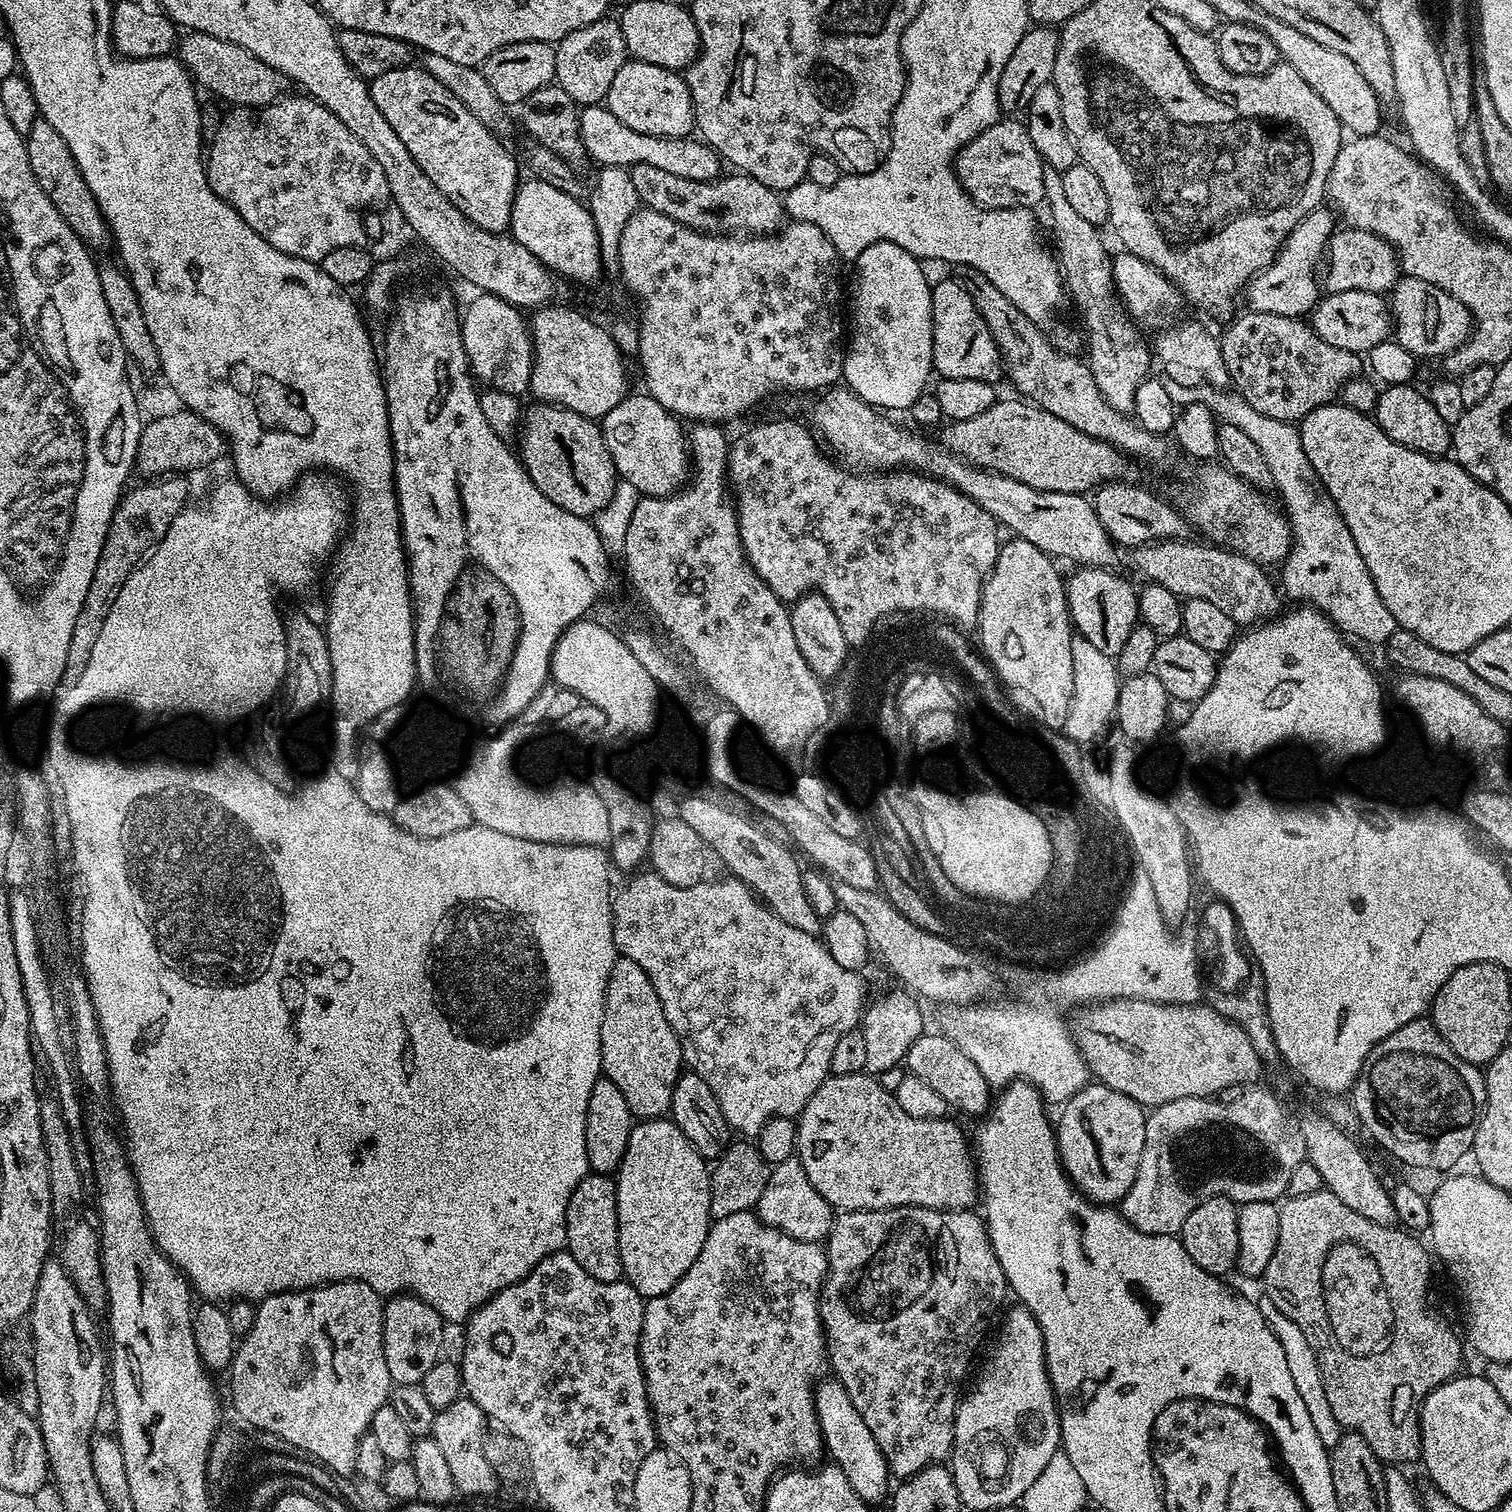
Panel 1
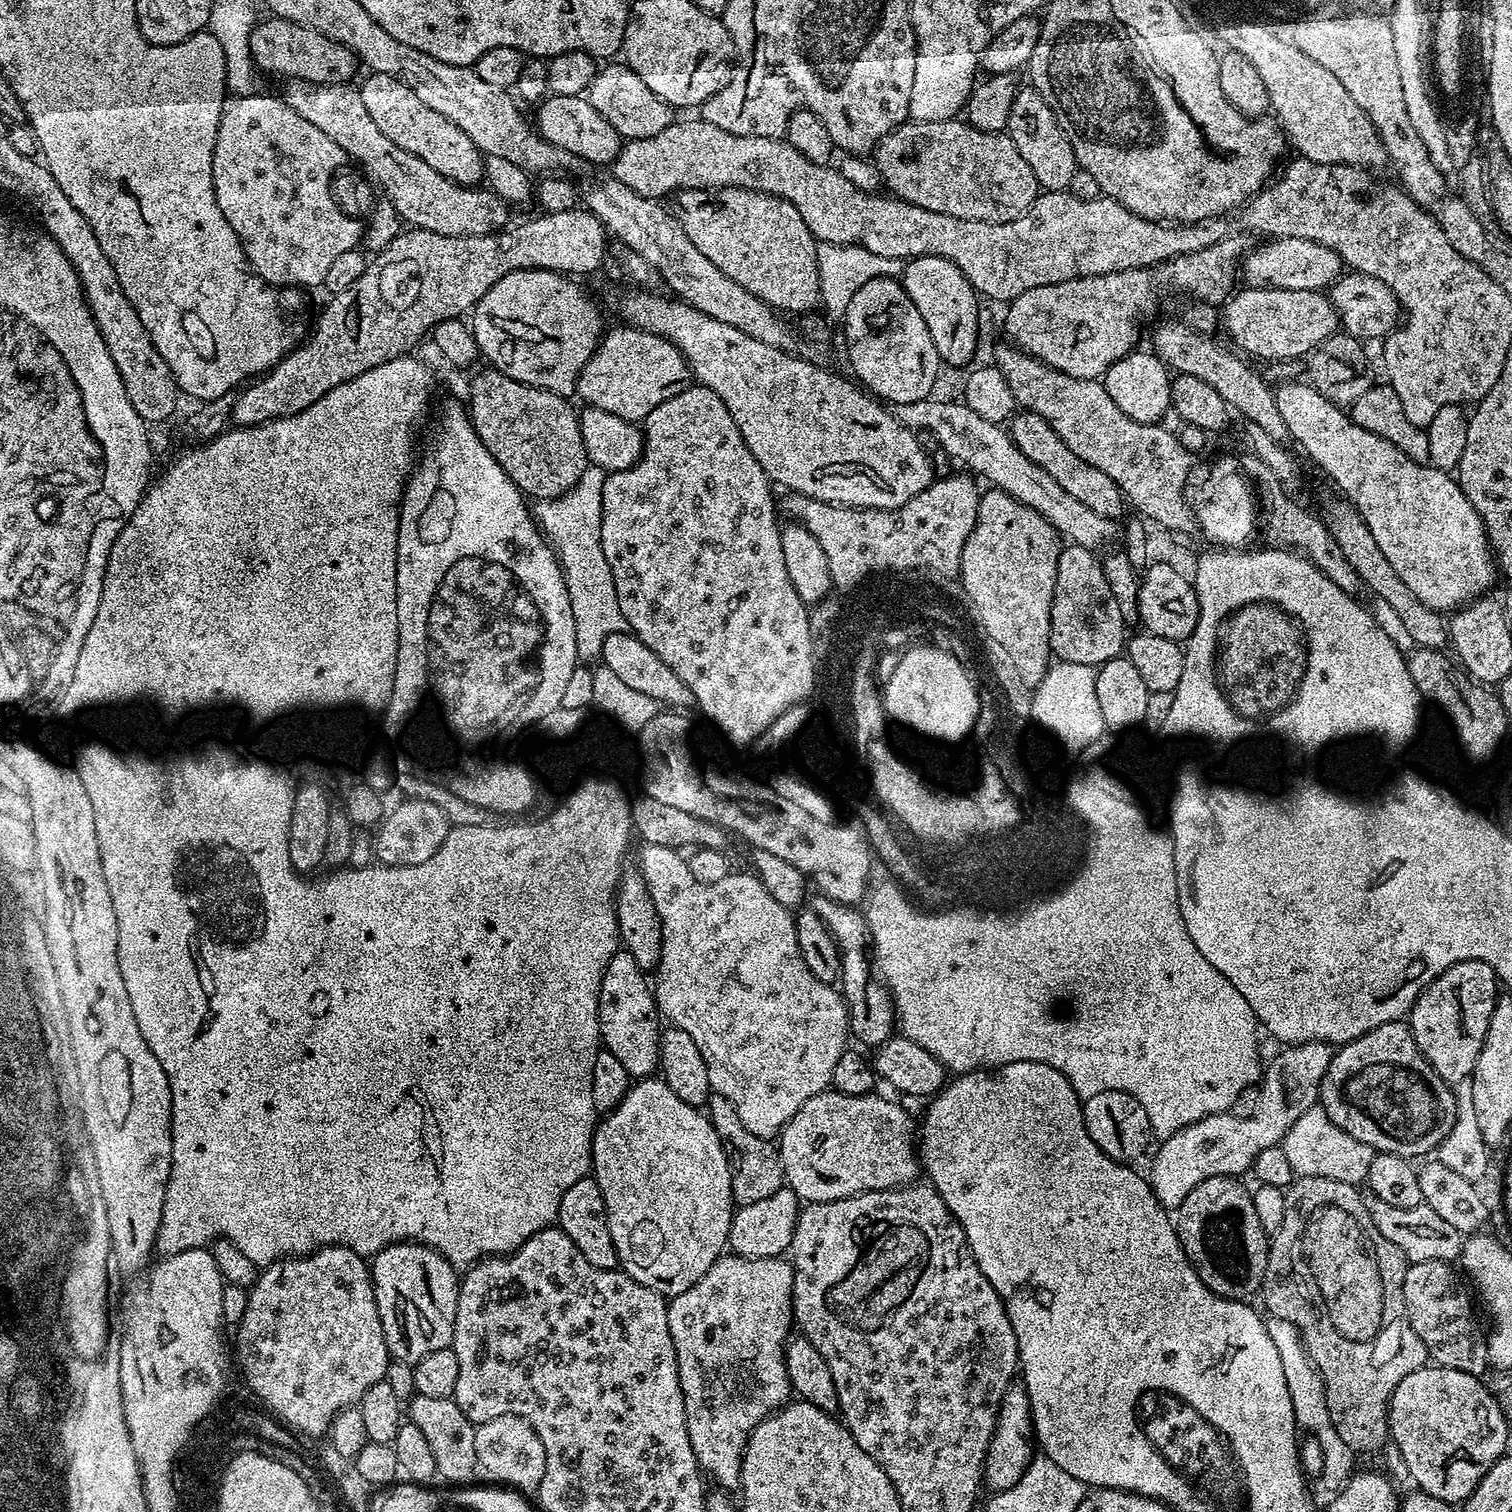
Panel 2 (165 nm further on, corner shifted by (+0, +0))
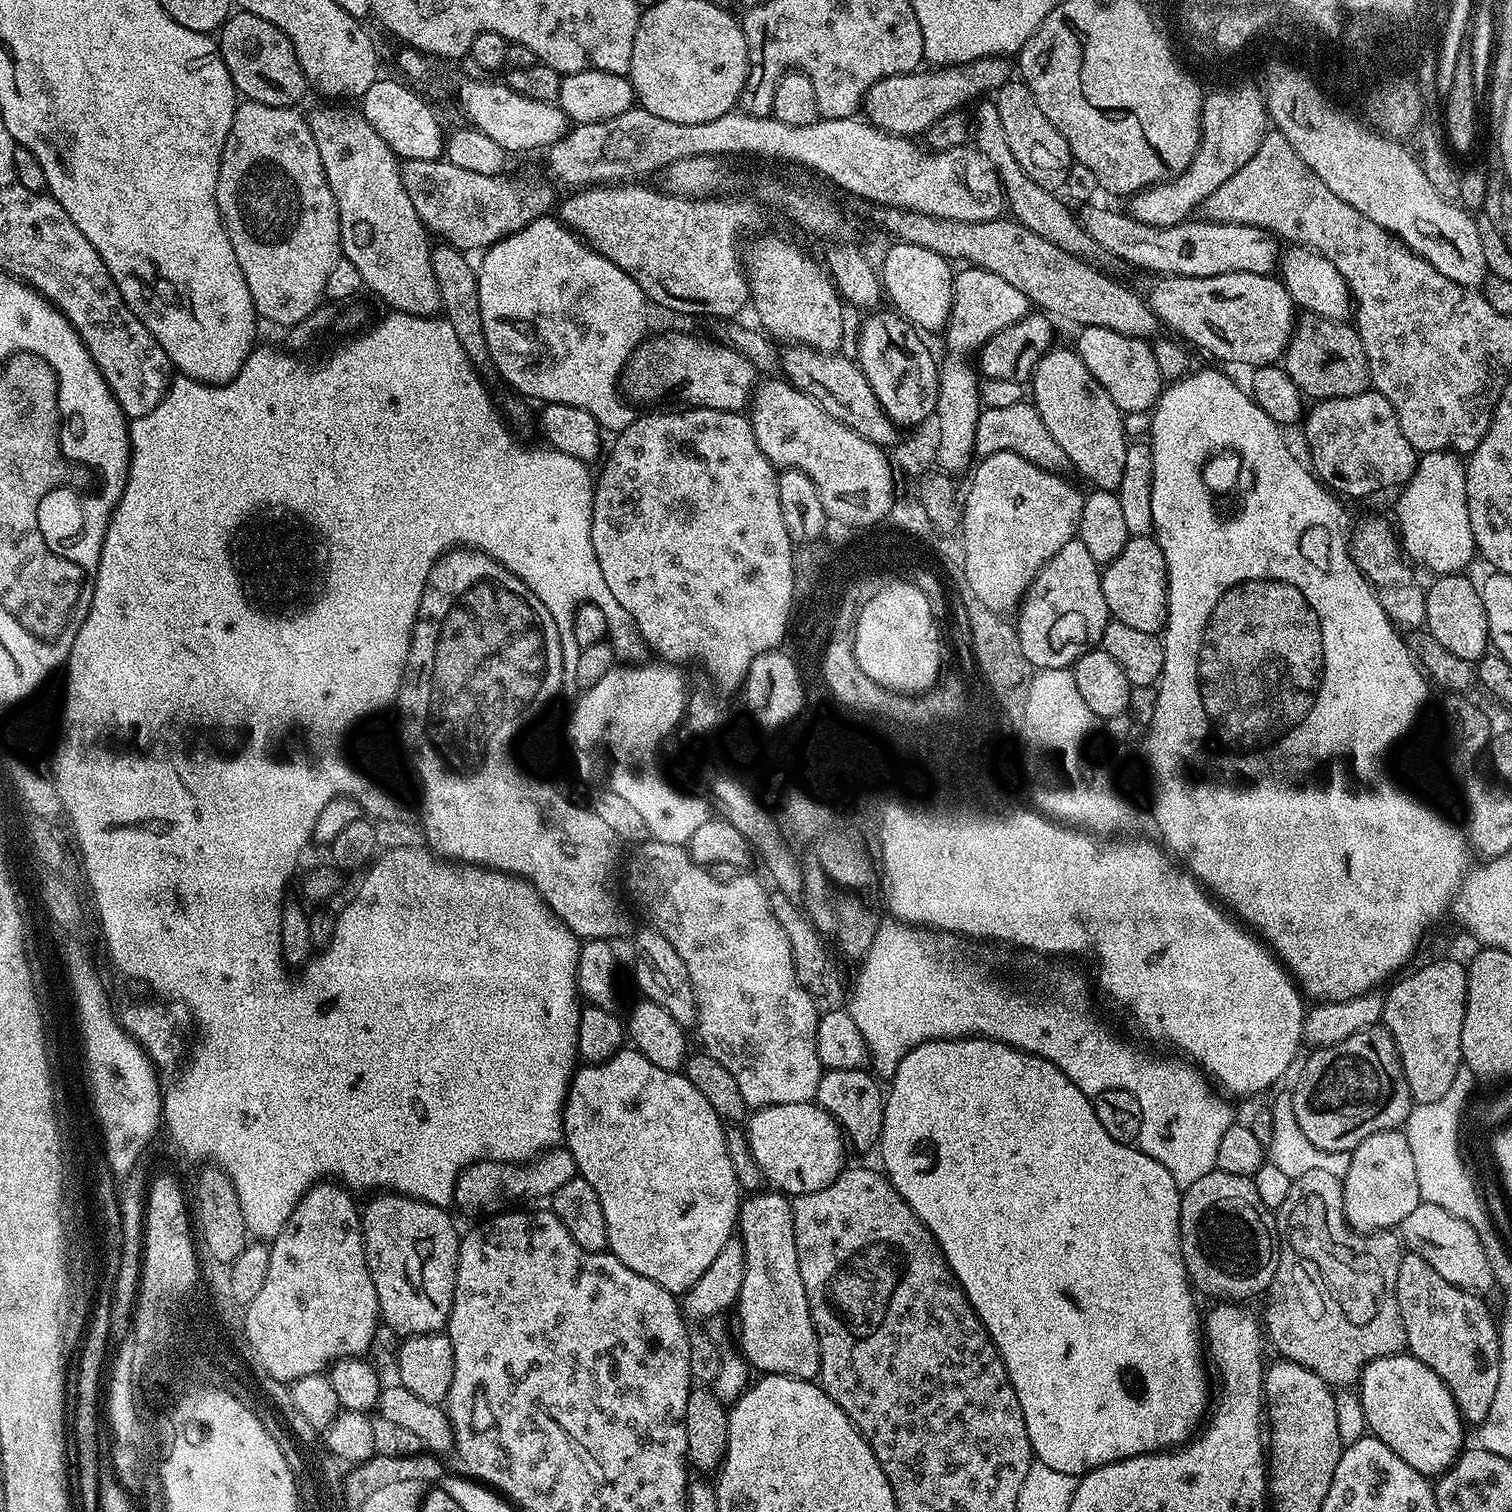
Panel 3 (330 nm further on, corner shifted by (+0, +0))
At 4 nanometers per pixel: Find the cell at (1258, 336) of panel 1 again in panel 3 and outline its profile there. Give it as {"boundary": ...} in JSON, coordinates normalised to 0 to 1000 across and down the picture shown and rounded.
{"boundary":[[[648,67],[645,71],[646,71],[646,81],[644,78],[644,91],[646,89],[644,97],[653,105],[661,116],[661,122],[664,124],[666,140],[675,148],[684,152],[684,155],[692,157],[692,160],[697,160],[697,163],[709,167],[715,172],[724,173],[728,176],[730,175],[731,173],[733,173],[734,171],[733,166],[726,160],[724,160],[724,157],[721,157],[721,155],[718,155],[712,142],[706,139],[706,136],[707,137],[707,136],[698,127],[692,127],[689,123],[687,123],[687,120],[684,120],[684,118],[681,118],[679,115],[679,112],[676,112],[676,110],[673,110],[671,102],[668,102],[668,96],[665,95],[665,86],[663,86],[663,78],[660,78],[658,68]]]}

